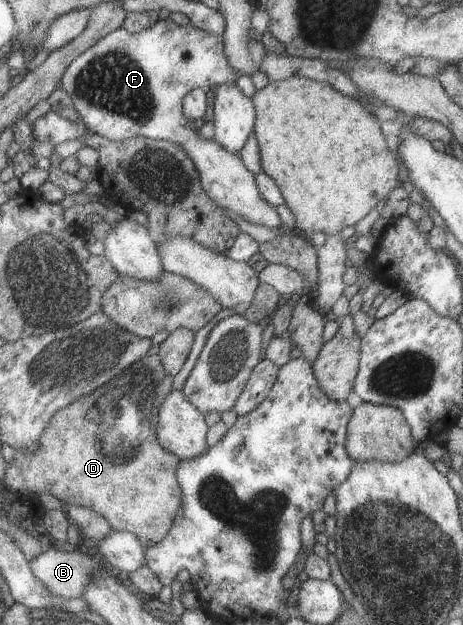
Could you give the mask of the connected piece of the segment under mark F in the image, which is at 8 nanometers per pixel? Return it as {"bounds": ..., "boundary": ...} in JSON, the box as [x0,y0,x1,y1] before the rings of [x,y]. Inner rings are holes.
{"bounds":[62,19,283,228],"boundary":[[[159,19],[155,26],[131,33],[125,27],[118,28],[101,38],[95,46],[80,54],[62,76],[62,89],[71,96],[75,110],[82,123],[91,133],[115,142],[125,142],[129,138],[141,136],[151,140],[169,141],[179,144],[191,158],[199,171],[200,181],[205,192],[211,196],[220,208],[231,210],[251,224],[267,228],[283,227],[281,218],[274,206],[271,206],[259,192],[256,178],[243,164],[237,152],[229,152],[219,146],[214,139],[204,138],[198,130],[188,126],[189,118],[183,116],[183,98],[196,88],[208,88],[213,85],[233,84],[240,75],[235,74],[227,62],[224,51],[224,37],[209,34],[193,24],[179,26],[172,19]]]}

